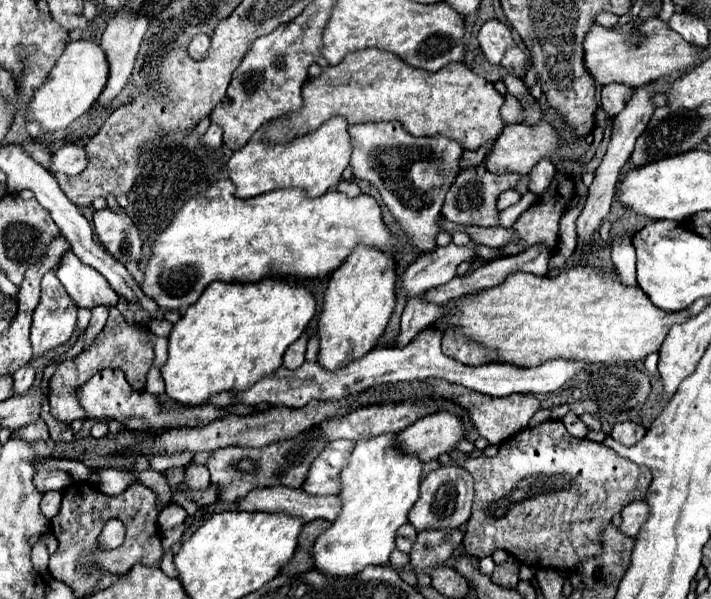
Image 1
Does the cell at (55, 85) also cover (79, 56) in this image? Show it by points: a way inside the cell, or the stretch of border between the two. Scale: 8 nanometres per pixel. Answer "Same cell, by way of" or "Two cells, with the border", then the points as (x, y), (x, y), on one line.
Same cell, by way of (75, 77)

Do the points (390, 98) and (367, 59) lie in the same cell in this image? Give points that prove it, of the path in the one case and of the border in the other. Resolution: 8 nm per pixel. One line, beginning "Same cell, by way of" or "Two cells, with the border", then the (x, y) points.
Same cell, by way of (383, 64)

